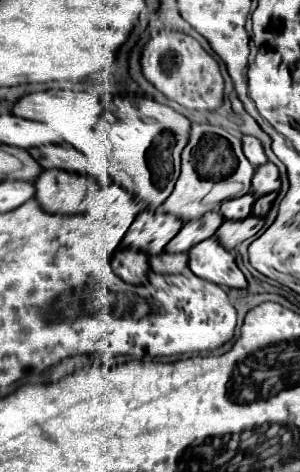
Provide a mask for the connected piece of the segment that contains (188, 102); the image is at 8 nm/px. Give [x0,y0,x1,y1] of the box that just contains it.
[142,31,224,111]

